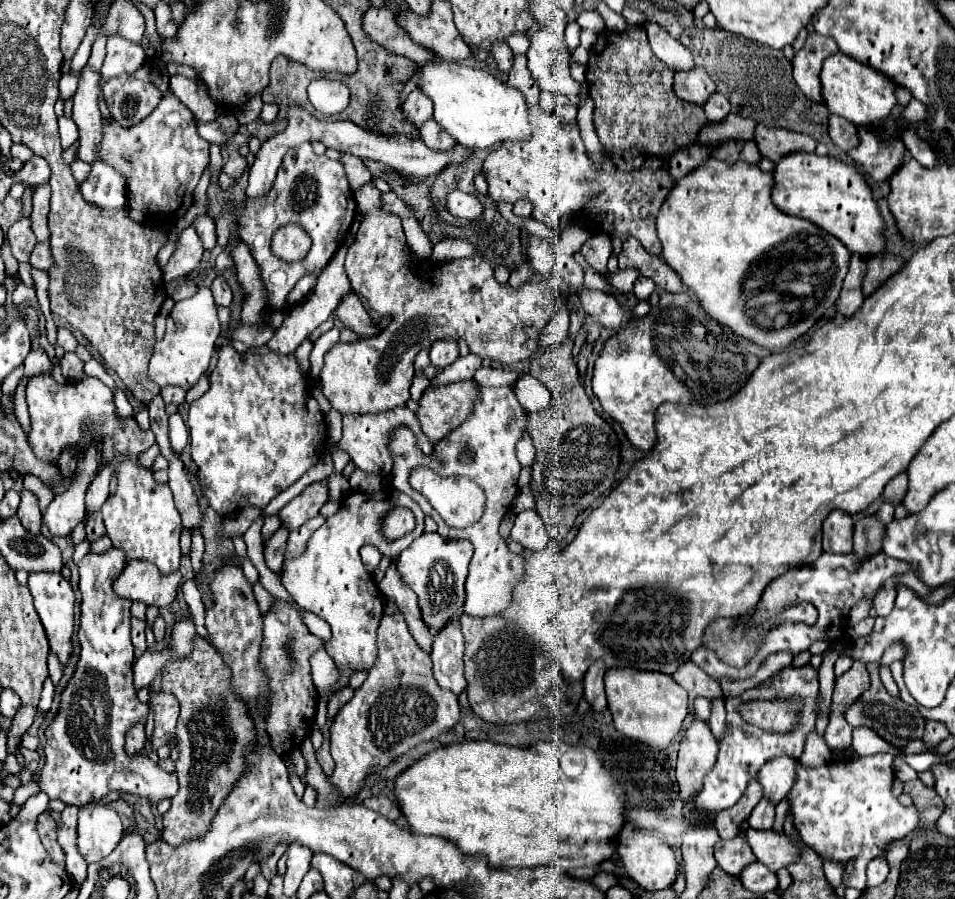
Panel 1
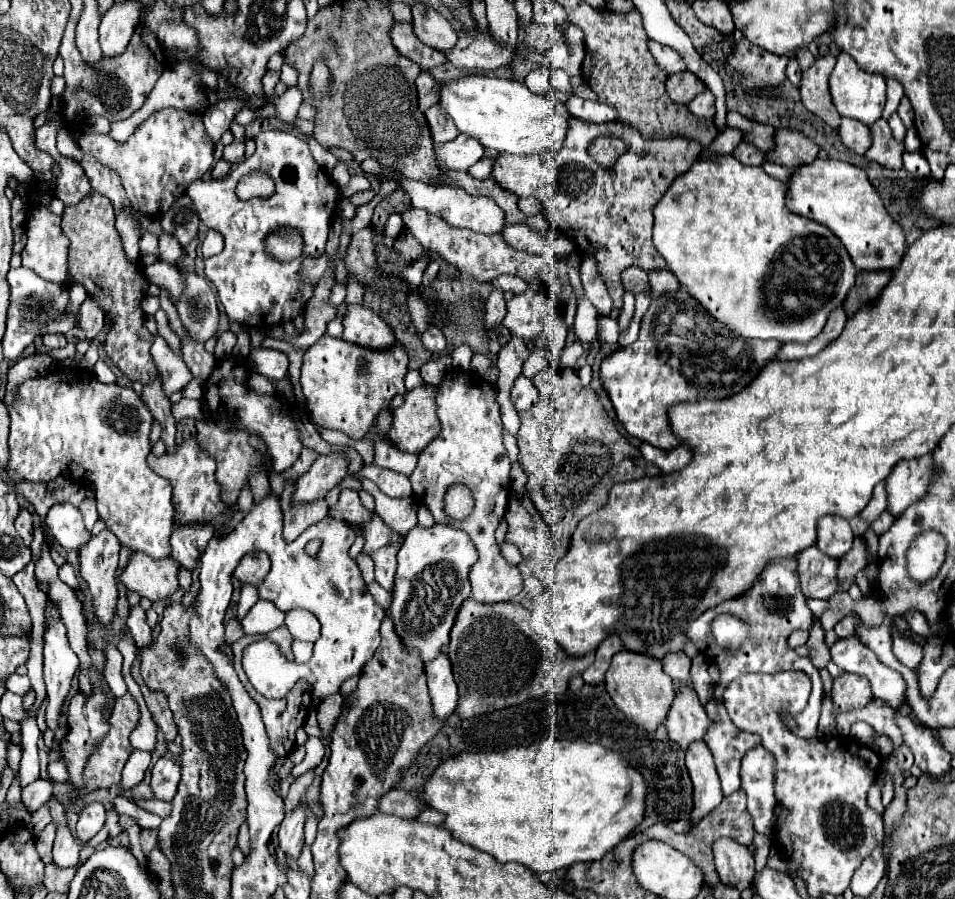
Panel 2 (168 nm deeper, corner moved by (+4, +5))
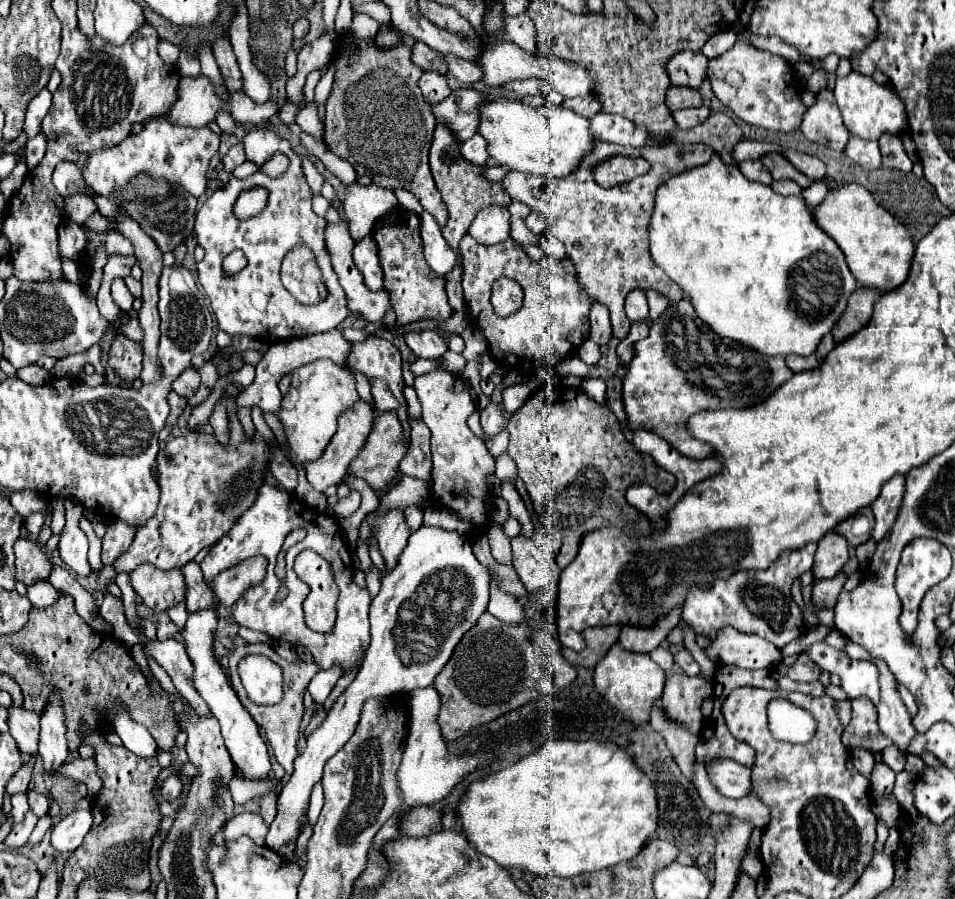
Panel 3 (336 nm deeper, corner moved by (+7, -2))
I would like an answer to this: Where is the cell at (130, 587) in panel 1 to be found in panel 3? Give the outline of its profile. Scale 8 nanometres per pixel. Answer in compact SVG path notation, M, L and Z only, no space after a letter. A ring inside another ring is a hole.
M142 564L130 572L130 582L142 604L154 612L170 610L186 596L184 574L174 570L158 570L154 566Z

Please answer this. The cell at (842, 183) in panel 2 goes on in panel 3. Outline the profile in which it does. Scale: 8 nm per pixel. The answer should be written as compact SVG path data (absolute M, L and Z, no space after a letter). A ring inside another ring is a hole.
M842 184L828 192L826 200L812 208L818 226L840 246L848 268L860 286L870 286L882 292L896 290L910 272L914 258L914 242L904 224L900 224L888 210L884 210L874 196L858 184Z

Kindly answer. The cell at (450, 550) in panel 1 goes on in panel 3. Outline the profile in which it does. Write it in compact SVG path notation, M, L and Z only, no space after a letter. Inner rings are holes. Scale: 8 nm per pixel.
M420 526L416 532L410 534L408 544L406 544L404 552L400 554L396 568L390 570L382 578L380 592L372 600L372 606L370 606L372 642L366 650L362 668L360 668L358 676L354 678L354 682L336 700L336 704L328 712L326 720L316 728L316 732L312 736L308 736L306 750L296 758L294 774L280 792L278 816L270 824L270 830L266 834L266 844L274 844L274 848L278 848L298 836L298 820L308 806L312 786L322 778L322 768L324 768L326 760L332 758L346 744L350 734L354 734L354 732L350 732L350 724L358 722L362 702L368 696L390 698L390 696L398 696L398 694L408 694L414 688L426 688L434 682L434 678L442 672L442 666L446 666L446 662L450 660L454 646L462 640L462 634L466 634L466 630L470 630L470 626L474 626L474 622L478 622L478 618L486 612L488 588L490 588L490 574L472 554L472 546L466 540L466 536L462 536L458 532L448 532L442 528L432 528L432 526Z

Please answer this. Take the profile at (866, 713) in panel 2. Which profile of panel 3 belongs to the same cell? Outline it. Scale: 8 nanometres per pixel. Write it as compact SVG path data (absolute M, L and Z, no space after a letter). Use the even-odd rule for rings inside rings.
M890 746L890 748L882 750L882 762L892 772L902 772L904 770L904 764L906 764L906 754L902 754L902 750L898 750L896 746Z

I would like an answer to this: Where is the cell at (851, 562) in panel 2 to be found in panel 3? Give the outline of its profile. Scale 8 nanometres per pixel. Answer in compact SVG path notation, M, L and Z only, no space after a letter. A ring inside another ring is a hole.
M836 574L832 580L816 580L812 588L812 604L816 608L834 608L844 582L844 574Z

